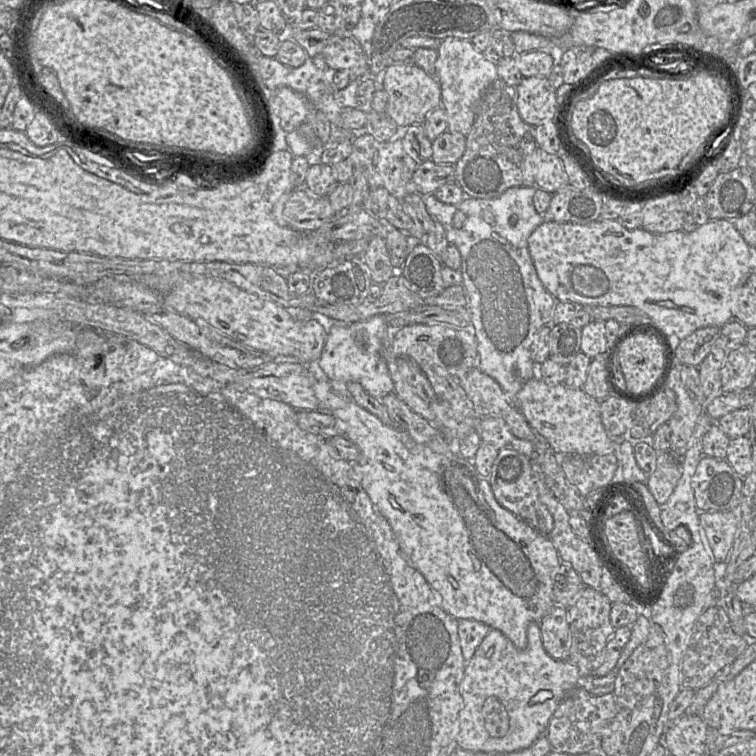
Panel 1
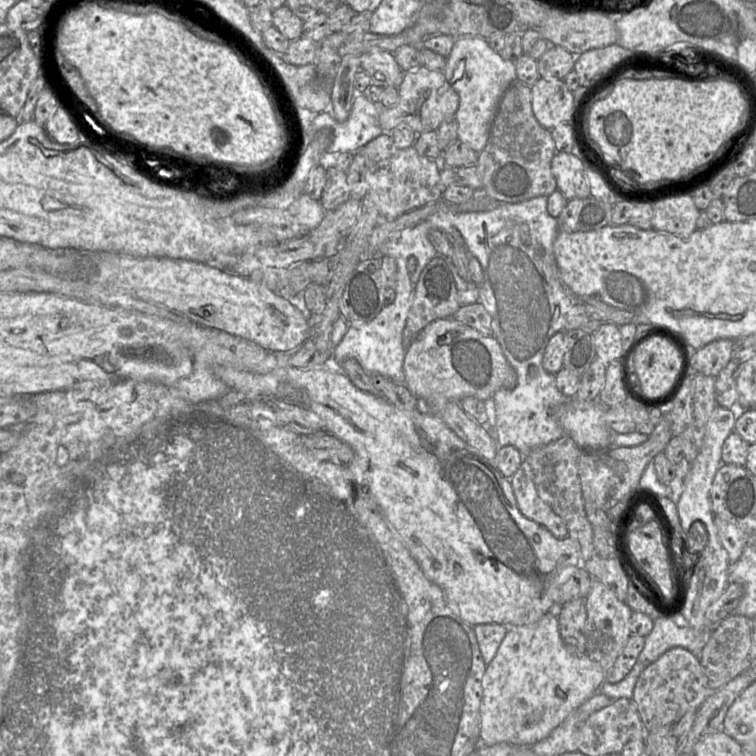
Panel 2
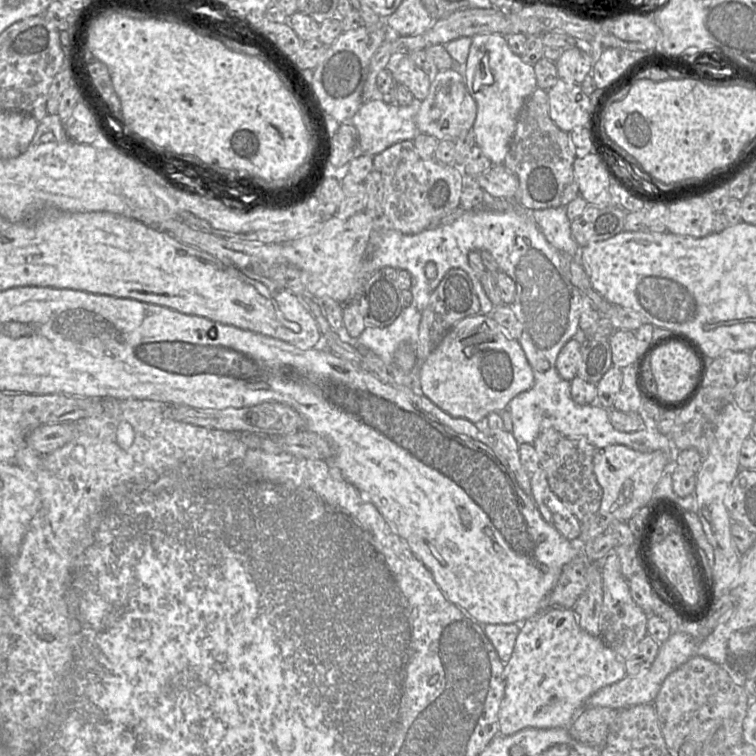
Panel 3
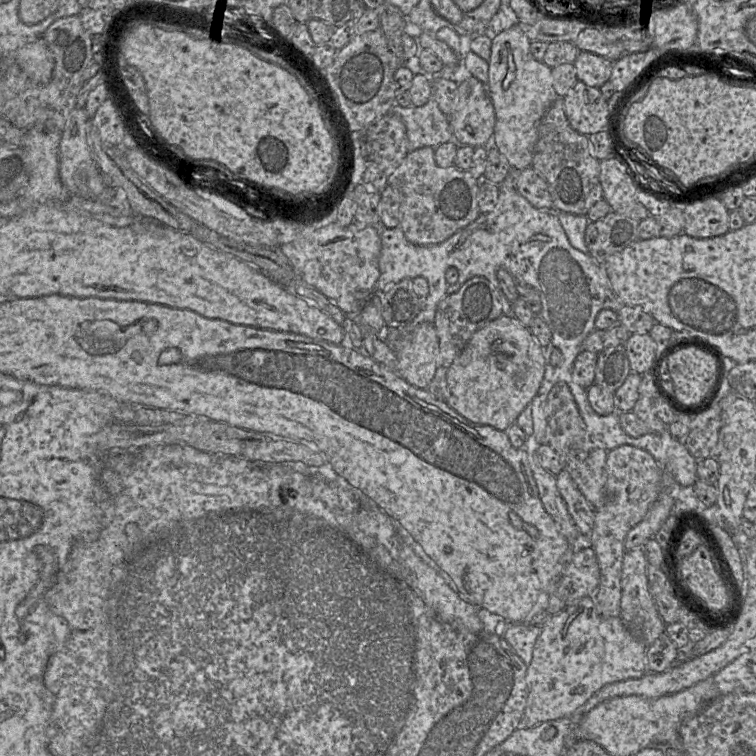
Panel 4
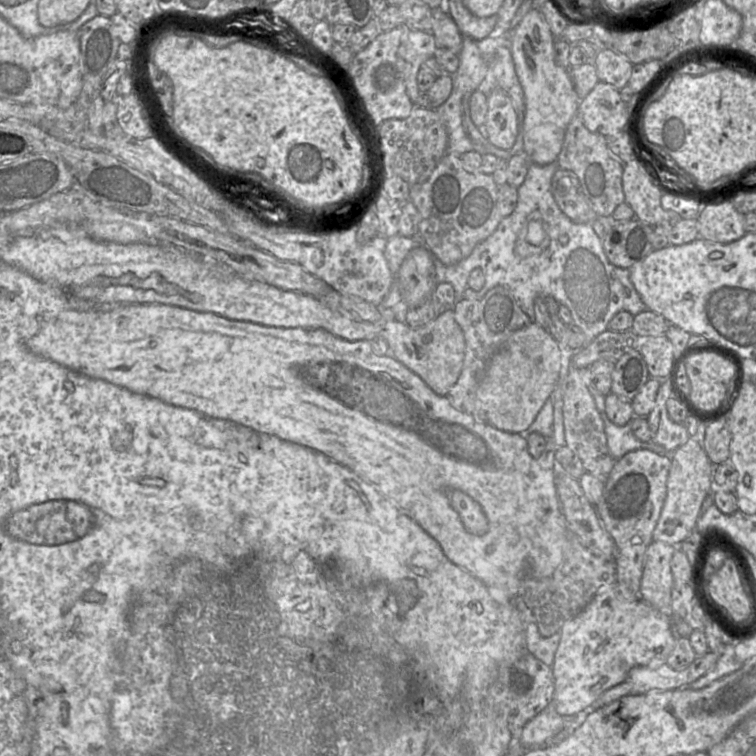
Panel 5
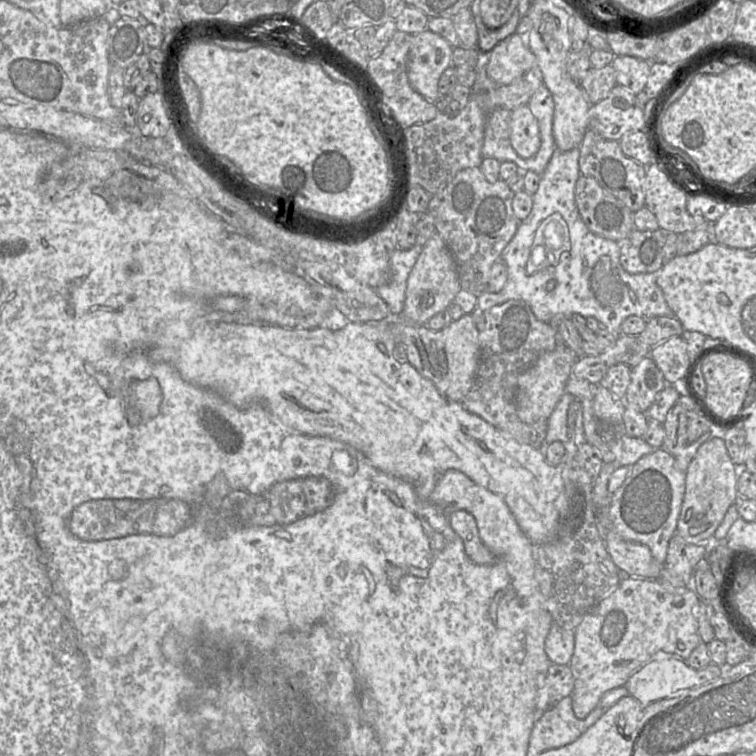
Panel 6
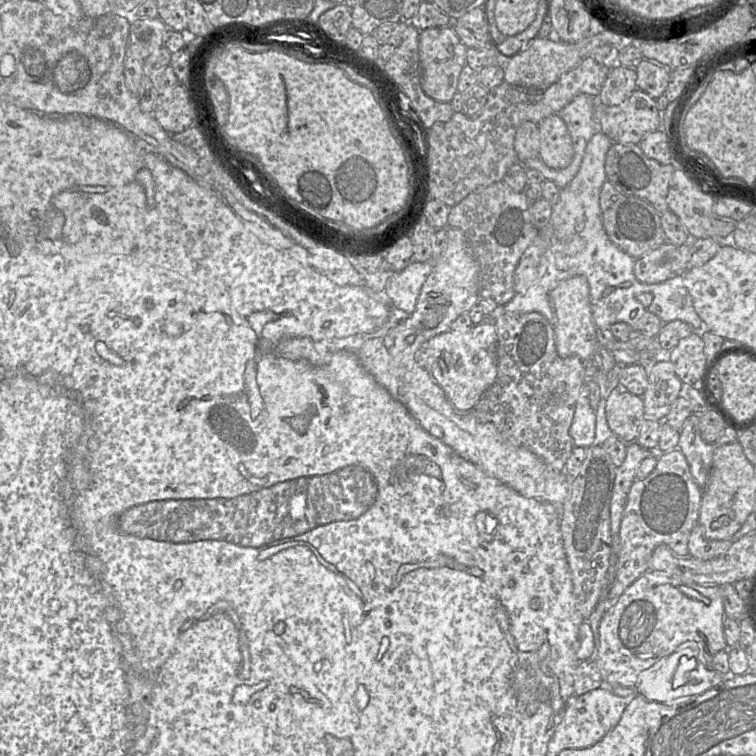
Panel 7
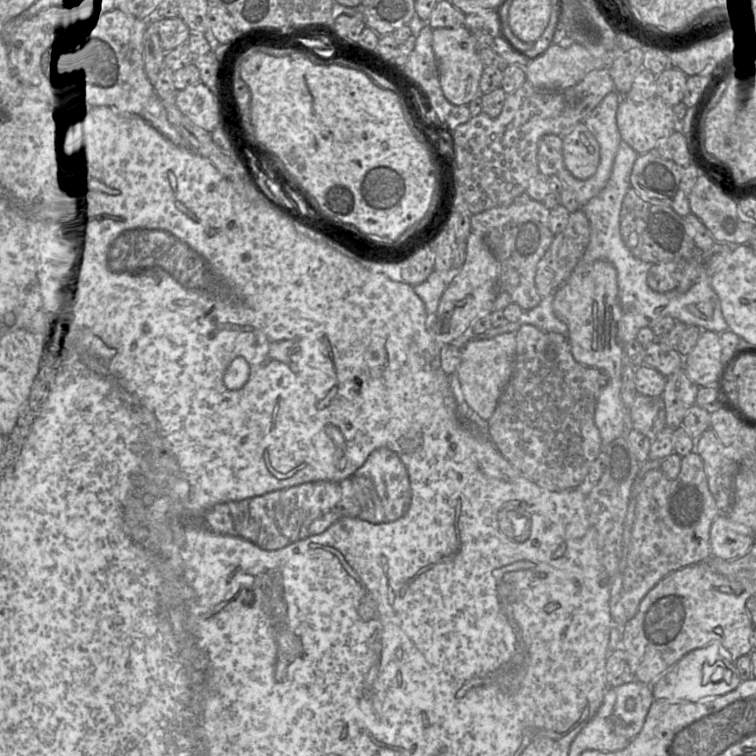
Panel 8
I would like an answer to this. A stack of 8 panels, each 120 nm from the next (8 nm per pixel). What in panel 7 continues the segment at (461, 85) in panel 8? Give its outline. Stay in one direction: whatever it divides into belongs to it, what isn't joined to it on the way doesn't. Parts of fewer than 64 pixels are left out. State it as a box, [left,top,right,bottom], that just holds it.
[420,26,467,102]

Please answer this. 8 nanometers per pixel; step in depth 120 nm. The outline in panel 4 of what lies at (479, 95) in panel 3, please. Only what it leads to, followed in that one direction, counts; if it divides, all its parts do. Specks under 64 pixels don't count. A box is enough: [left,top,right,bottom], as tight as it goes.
[486,27,558,170]

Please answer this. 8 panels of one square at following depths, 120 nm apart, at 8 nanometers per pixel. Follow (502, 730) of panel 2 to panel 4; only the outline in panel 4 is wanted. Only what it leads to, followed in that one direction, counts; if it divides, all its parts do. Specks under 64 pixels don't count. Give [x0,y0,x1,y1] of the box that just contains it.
[518,596,649,729]

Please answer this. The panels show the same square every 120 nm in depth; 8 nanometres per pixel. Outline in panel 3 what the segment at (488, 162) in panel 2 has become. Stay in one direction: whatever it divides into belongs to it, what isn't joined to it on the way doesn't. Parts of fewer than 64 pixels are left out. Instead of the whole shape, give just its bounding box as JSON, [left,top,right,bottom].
[502,88,579,210]

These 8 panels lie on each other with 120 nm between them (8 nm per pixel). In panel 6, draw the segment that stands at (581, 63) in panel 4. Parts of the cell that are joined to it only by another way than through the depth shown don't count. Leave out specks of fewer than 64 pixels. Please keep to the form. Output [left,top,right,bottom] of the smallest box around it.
[611,55,651,93]

